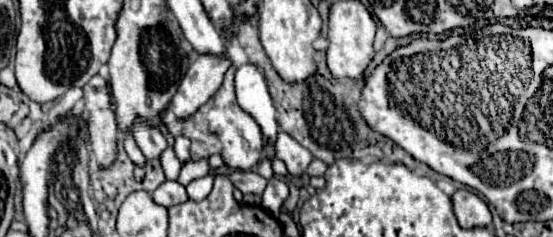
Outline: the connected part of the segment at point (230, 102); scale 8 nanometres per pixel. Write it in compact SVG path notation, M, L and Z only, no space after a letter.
M231 65L225 73L225 79L223 79L219 91L205 105L201 105L187 119L167 117L167 127L171 129L173 135L183 133L191 139L191 159L209 157L209 155L217 153L223 157L223 161L229 169L251 171L257 167L265 143L263 143L263 133L261 133L261 127L257 125L257 121L249 113L245 113L239 105L235 105L233 73L235 73L235 67Z

